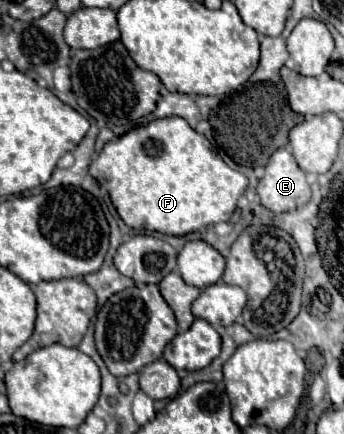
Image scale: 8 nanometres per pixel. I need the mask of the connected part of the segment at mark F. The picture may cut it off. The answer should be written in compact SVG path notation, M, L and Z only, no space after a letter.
M160 118L146 126L138 126L124 136L110 140L98 158L90 164L90 174L100 182L102 188L110 194L114 208L126 226L136 230L150 230L172 236L186 236L200 228L228 222L232 212L236 210L238 198L244 194L248 186L248 178L236 170L232 170L212 148L212 144L190 128L184 118Z

